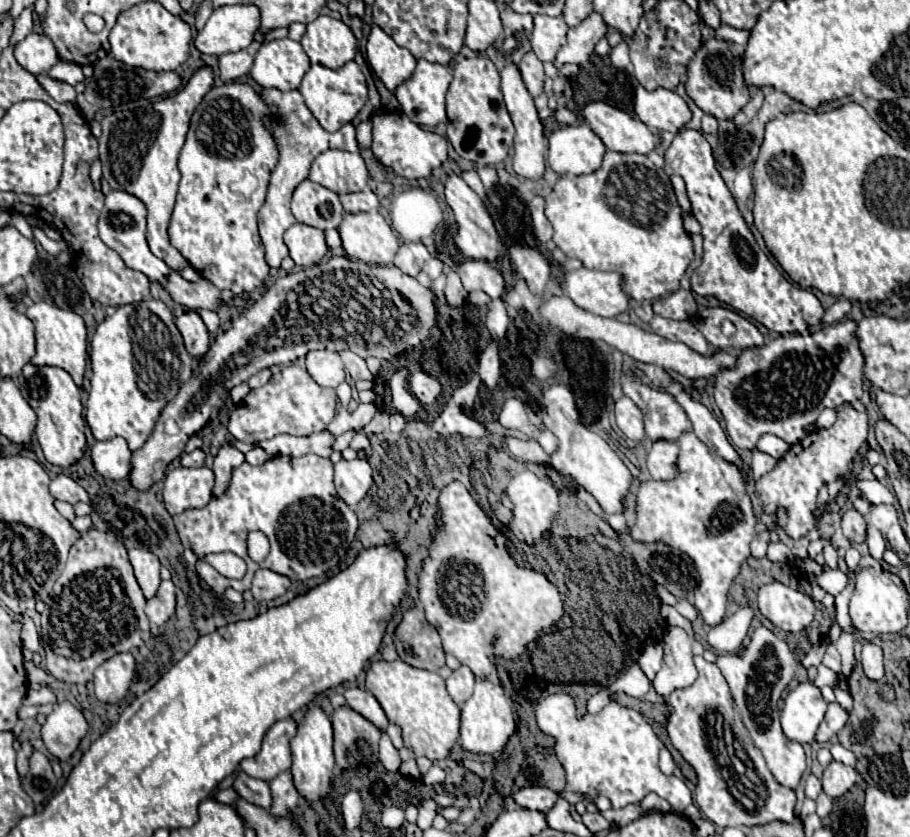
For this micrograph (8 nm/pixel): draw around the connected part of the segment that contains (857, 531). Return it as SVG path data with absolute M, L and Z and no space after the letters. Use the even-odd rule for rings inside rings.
M849 510L849 512L843 514L841 528L843 528L843 534L853 542L861 544L861 542L867 540L867 524L857 510Z

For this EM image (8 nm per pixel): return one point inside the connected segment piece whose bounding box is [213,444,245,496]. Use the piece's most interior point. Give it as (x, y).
(229, 457)

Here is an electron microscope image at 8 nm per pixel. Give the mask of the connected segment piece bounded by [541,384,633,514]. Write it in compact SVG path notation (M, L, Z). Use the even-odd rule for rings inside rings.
M553 384L543 392L541 404L545 426L559 438L559 450L551 456L551 466L559 474L571 476L579 486L583 486L599 502L605 514L623 514L623 500L633 484L633 474L601 436L593 434L579 422L571 390L561 384Z

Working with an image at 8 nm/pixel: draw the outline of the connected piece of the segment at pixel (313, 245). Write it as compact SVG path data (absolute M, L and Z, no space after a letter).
M299 222L285 232L285 244L295 264L305 268L319 264L329 250L323 230L317 230Z

